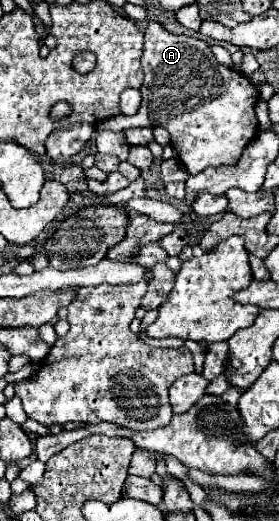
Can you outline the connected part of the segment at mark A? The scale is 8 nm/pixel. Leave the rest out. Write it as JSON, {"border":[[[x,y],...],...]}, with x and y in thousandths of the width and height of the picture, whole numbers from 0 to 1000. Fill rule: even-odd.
{"border":[[[545,40],[516,63],[516,163],[509,198],[480,225],[394,225],[351,236],[358,251],[452,251],[466,244],[588,244],[609,255],[609,274],[681,336],[738,321],[839,317],[867,290],[918,267],[910,202],[925,171],[896,152],[774,117],[738,79],[616,67],[573,44]]]}

